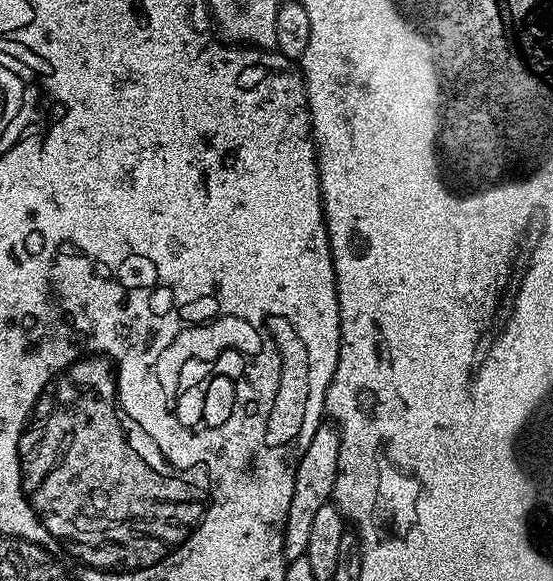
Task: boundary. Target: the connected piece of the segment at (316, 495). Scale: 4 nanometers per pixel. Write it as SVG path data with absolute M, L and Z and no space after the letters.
M321 424L298 464L294 476L294 496L290 496L290 512L284 525L284 557L288 562L304 557L306 544L310 544L310 528L314 524L314 515L323 506L329 505L334 480L338 476L339 447L339 429L332 424Z

